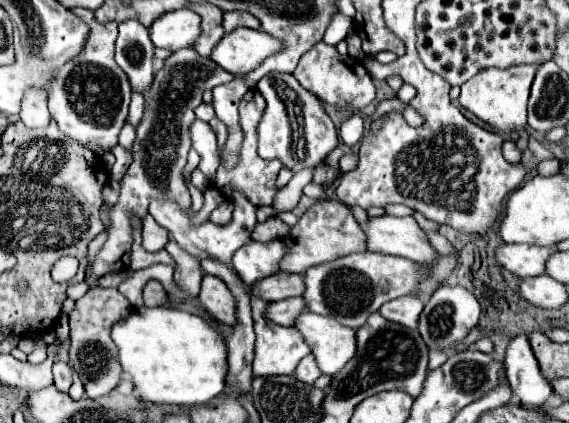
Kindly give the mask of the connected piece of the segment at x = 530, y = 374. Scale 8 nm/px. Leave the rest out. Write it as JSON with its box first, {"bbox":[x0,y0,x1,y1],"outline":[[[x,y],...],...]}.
{"bbox":[505,333,553,407],"outline":[[[523,333],[511,339],[511,345],[505,353],[505,371],[511,383],[511,391],[523,407],[541,407],[553,395],[553,387],[543,377]]]}

